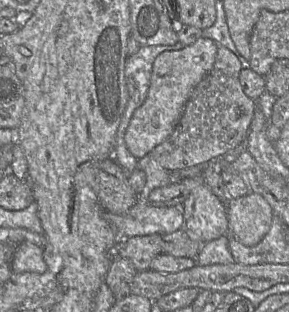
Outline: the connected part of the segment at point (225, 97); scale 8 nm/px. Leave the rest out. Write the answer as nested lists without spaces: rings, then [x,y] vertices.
[[[219,46],[212,70],[193,90],[184,113],[172,134],[156,146],[149,155],[168,171],[180,171],[200,164],[207,164],[215,159],[221,159],[231,150],[243,145],[254,116],[256,102],[243,91],[239,75],[242,70],[239,58],[225,46]]]

